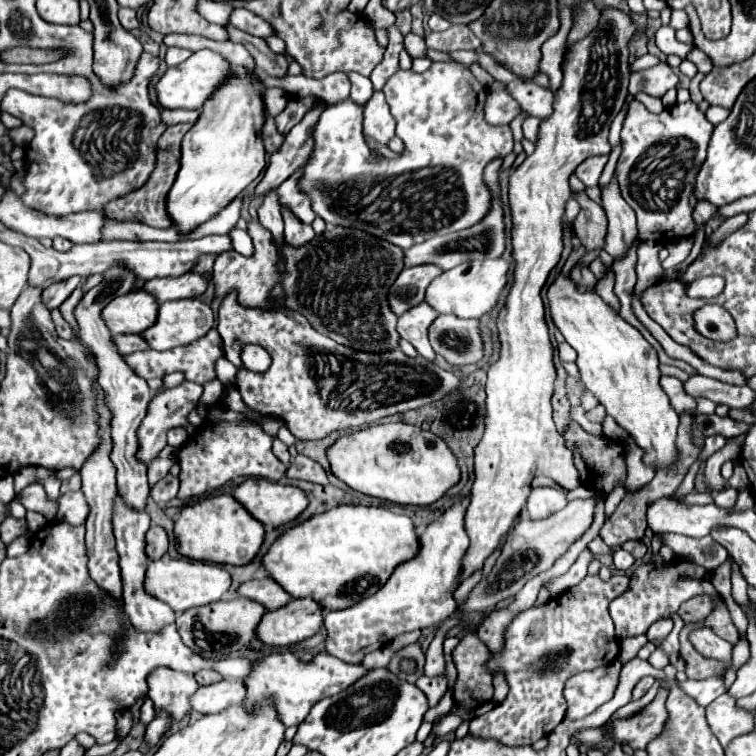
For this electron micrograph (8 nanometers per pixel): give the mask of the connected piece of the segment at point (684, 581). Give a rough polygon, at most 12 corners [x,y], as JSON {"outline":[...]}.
{"outline":[[654,553],[610,603],[620,639],[642,635],[694,595],[714,599],[700,625],[738,641],[712,573]]}

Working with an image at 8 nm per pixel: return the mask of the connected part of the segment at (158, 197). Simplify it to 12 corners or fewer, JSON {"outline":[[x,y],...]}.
{"outline":[[186,125],[158,141],[156,169],[146,187],[114,199],[106,215],[172,227],[166,191],[180,167]]}

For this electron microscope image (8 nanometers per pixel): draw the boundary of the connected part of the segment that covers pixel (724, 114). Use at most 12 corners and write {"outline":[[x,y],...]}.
{"outline":[[710,106],[705,116],[716,126],[724,121],[730,110],[720,106]]}

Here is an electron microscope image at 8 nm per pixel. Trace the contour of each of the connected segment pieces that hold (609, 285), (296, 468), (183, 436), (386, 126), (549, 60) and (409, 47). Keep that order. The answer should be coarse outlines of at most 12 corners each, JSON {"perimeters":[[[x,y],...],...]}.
{"perimeters":[[[606,265],[604,277],[596,281],[596,291],[616,311],[620,303],[614,295],[614,271]],[[296,455],[286,469],[288,479],[328,485],[316,461]],[[184,427],[168,431],[168,445],[178,449],[186,439]],[[382,91],[364,107],[364,133],[382,145],[394,119]],[[570,9],[560,11],[558,33],[542,45],[540,71],[556,93],[562,85],[562,47],[570,31]],[[404,35],[404,49],[412,57],[424,57],[424,37]]]}

